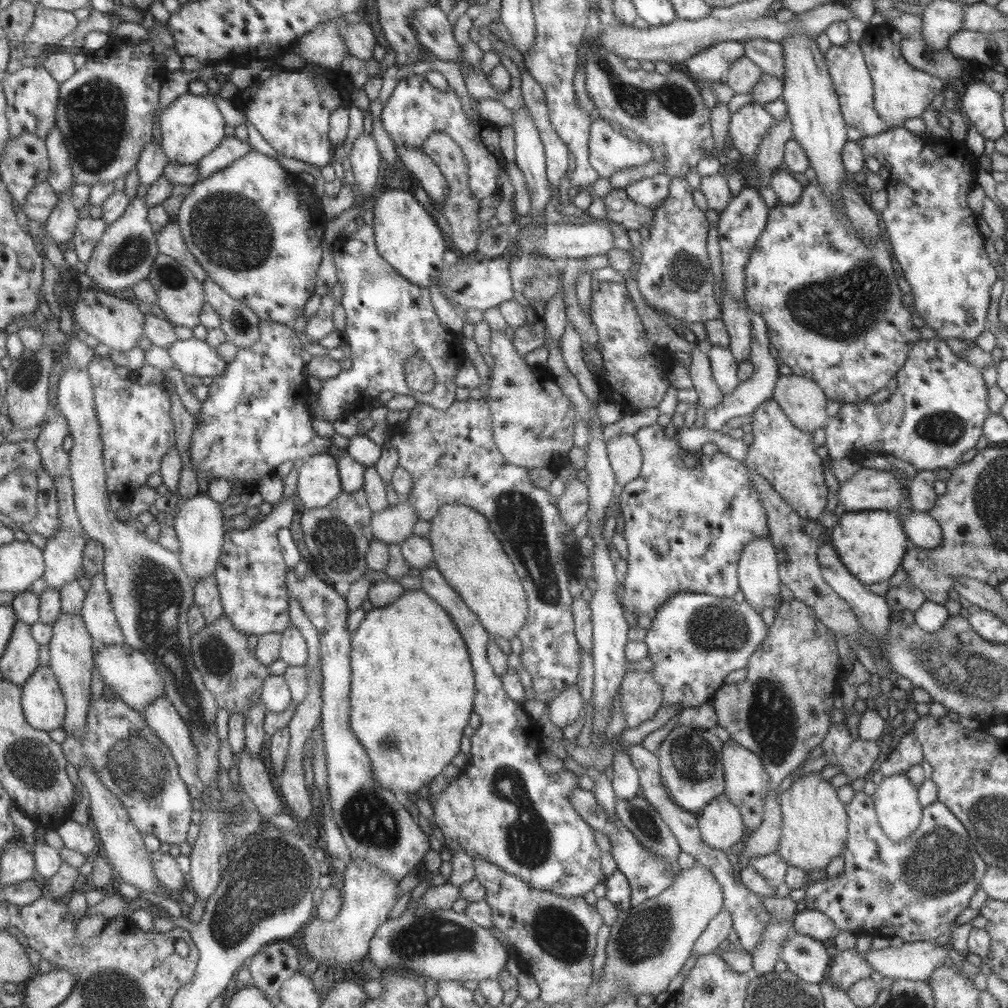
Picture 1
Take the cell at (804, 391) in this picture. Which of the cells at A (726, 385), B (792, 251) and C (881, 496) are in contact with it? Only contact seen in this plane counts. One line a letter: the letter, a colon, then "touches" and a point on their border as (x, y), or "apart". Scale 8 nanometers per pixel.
A: apart
B: touches (813, 382)
C: apart

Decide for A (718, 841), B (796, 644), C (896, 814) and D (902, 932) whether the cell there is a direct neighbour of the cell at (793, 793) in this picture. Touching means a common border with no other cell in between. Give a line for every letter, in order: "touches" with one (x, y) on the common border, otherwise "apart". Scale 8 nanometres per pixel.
A: apart
B: touches (780, 823)
C: apart
D: touches (846, 829)

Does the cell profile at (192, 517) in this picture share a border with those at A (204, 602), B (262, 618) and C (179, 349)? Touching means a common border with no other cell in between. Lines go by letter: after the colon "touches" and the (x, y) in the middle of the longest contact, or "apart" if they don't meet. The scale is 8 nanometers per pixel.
A: touches (202, 577)
B: touches (219, 553)
C: apart

